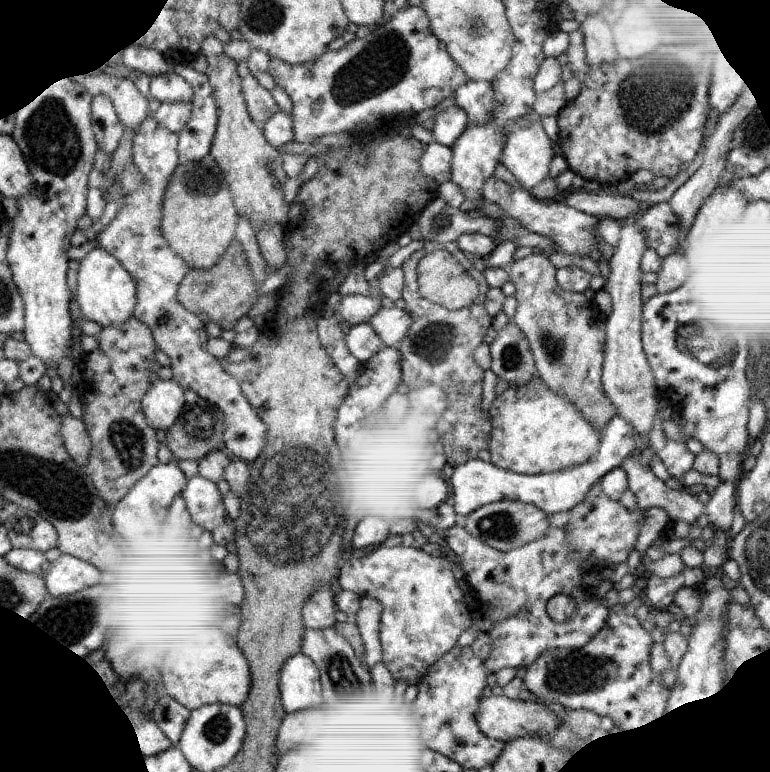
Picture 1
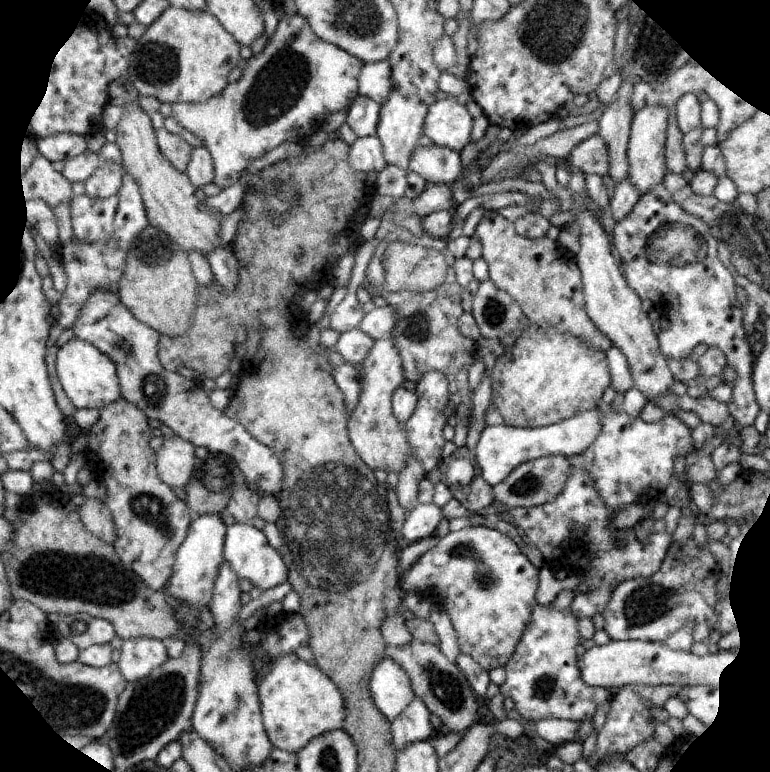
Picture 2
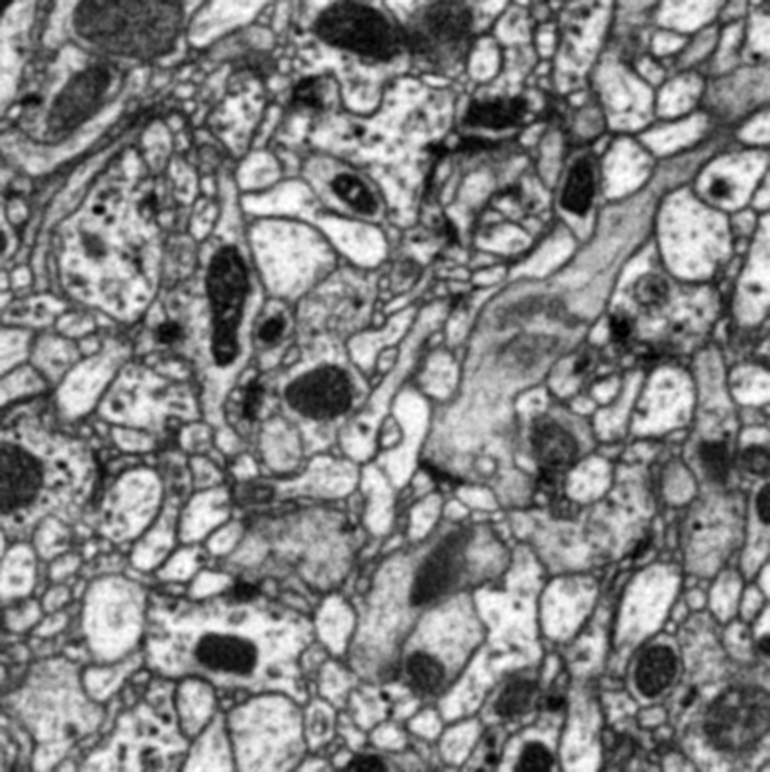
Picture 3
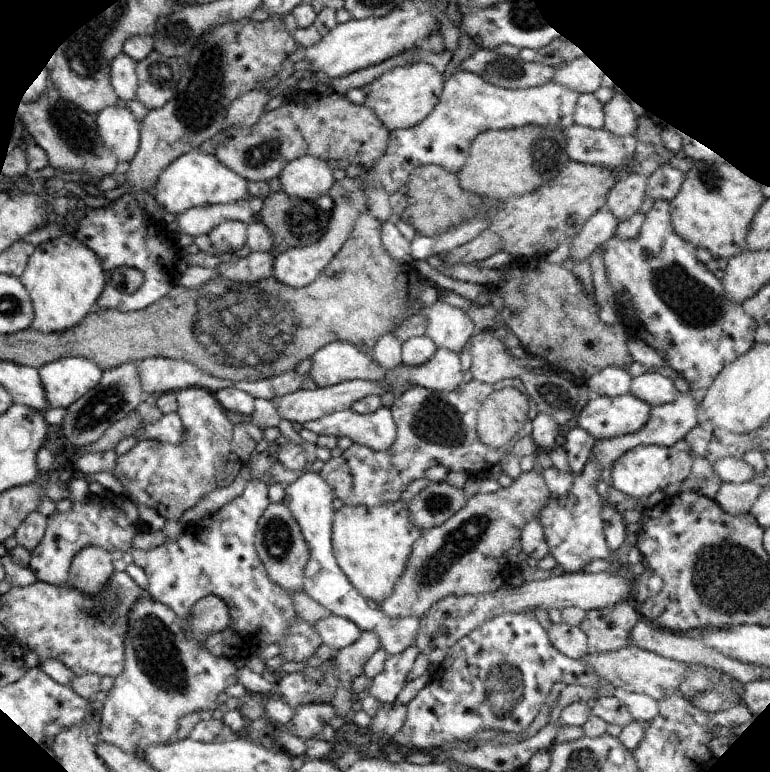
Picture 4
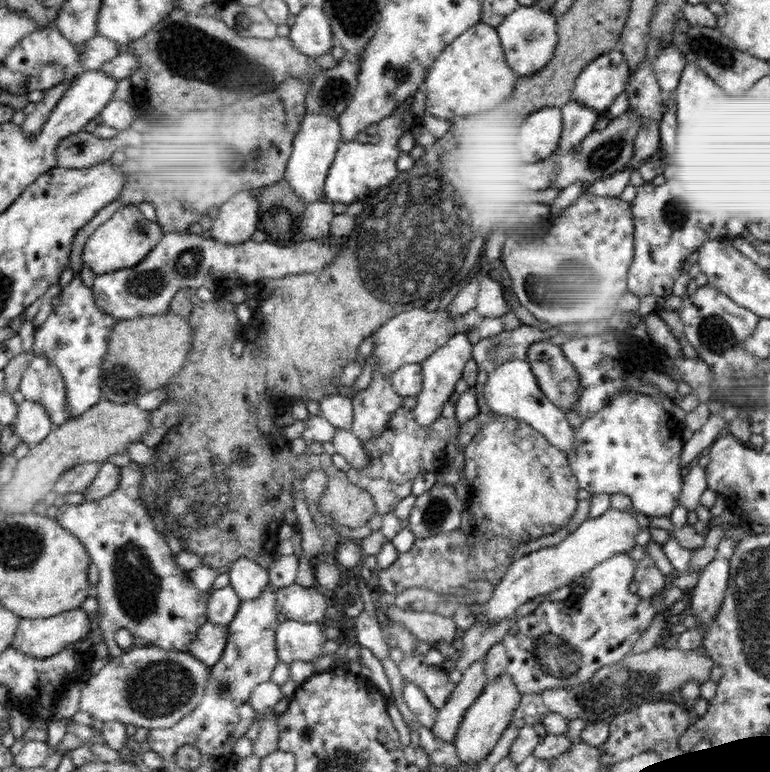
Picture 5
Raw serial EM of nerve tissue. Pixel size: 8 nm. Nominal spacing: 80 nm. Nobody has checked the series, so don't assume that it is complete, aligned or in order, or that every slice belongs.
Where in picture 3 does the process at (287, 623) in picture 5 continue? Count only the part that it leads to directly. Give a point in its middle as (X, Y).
(129, 509)

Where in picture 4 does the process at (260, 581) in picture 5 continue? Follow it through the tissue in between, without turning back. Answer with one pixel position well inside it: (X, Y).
(611, 380)

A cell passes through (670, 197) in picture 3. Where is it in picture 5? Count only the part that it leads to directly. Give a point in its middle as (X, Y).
(471, 75)

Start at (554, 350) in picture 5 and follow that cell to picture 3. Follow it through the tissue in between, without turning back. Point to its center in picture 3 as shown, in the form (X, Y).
(345, 190)

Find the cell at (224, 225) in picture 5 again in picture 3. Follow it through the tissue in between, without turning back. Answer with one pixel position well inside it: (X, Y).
(588, 481)

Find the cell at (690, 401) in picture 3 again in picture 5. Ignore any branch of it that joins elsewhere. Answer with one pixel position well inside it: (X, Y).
(315, 140)

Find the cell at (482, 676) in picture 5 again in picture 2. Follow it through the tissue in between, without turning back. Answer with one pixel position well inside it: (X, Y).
(612, 124)

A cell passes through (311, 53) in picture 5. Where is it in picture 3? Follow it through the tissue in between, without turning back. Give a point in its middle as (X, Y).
(752, 386)

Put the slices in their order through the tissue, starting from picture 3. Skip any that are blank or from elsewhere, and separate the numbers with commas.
3, 4, 1, 2, 5

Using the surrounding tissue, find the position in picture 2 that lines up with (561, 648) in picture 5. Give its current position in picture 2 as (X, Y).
(672, 255)

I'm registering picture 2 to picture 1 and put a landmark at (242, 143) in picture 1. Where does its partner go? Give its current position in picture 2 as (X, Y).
(174, 198)

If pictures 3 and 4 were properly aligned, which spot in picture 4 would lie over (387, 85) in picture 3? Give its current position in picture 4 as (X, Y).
(179, 606)

